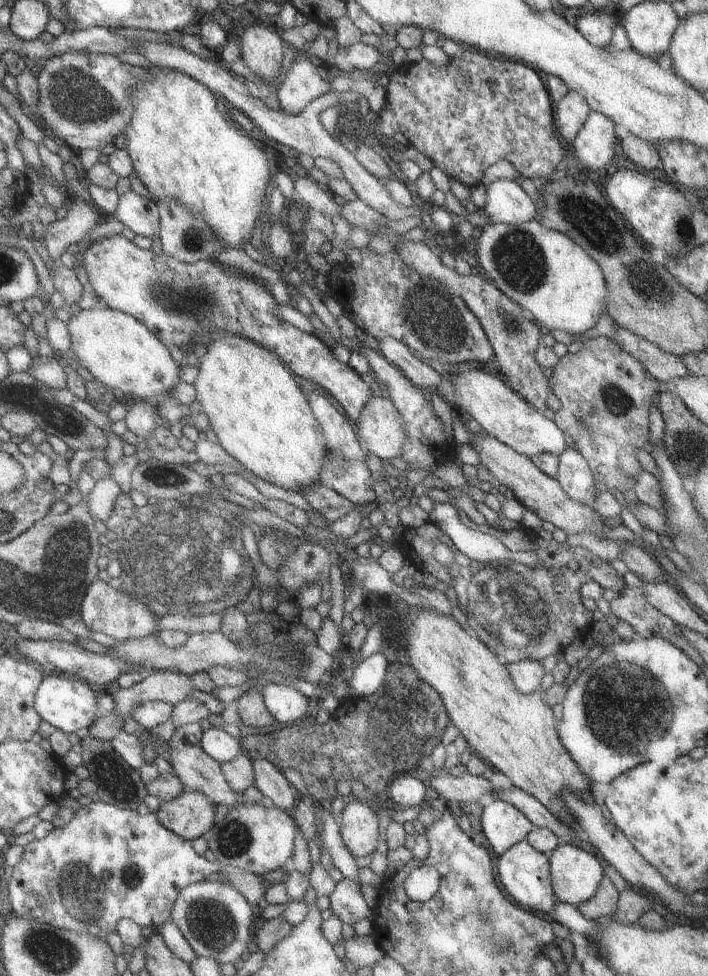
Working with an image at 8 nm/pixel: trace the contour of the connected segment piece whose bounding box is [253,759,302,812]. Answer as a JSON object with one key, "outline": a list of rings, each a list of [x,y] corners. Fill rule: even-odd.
{"outline":[[[267,759],[253,761],[254,787],[266,800],[286,812],[291,812],[302,797],[285,778],[284,772],[274,767]]]}

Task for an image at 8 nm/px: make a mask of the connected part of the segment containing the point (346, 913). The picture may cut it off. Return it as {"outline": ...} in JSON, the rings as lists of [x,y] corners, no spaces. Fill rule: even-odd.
{"outline":[[[345,878],[335,884],[334,891],[328,896],[331,909],[344,923],[354,926],[361,919],[374,919],[374,910],[368,907],[358,881]]]}

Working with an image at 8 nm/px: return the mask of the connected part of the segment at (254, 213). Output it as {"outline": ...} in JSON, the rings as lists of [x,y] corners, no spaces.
{"outline":[[[157,68],[146,69],[151,76],[151,82],[137,83],[133,94],[131,95],[131,103],[134,110],[131,124],[124,130],[126,133],[126,151],[133,163],[133,174],[137,180],[143,185],[143,188],[149,193],[152,199],[167,201],[168,203],[177,203],[182,206],[194,219],[201,219],[205,226],[211,231],[215,240],[224,249],[244,249],[248,242],[252,239],[252,230],[256,226],[256,222],[261,220],[262,210],[264,210],[264,195],[266,187],[271,180],[271,171],[268,158],[261,150],[259,143],[256,143],[251,134],[247,134],[236,126],[233,121],[226,119],[218,111],[218,102],[214,99],[212,92],[203,86],[200,82],[193,80],[190,76],[183,73],[172,71],[169,69],[159,70]]]}

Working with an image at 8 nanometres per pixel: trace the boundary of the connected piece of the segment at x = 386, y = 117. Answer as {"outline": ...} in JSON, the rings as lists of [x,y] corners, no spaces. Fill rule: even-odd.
{"outline":[[[467,48],[462,56],[456,56],[456,58],[449,60],[449,64],[445,66],[432,64],[425,59],[416,63],[405,62],[401,66],[392,66],[384,77],[387,90],[386,105],[384,106],[384,109],[375,116],[374,126],[376,128],[376,133],[380,137],[392,137],[396,133],[402,132],[406,139],[408,139],[409,145],[414,146],[418,152],[422,153],[426,158],[429,158],[436,169],[443,171],[450,179],[460,181],[467,187],[480,185],[486,169],[502,159],[506,159],[510,162],[520,175],[523,175],[528,179],[535,180],[536,182],[548,180],[556,169],[556,166],[562,161],[562,158],[565,157],[553,126],[554,104],[551,102],[549,93],[545,88],[545,82],[542,80],[543,78],[536,73],[536,70],[532,70],[532,68],[528,68],[526,65],[522,66],[520,65],[520,62],[514,63],[514,60],[510,62],[510,60],[507,59],[498,60],[498,58],[491,54],[487,54],[486,52],[480,53],[478,50],[469,49],[470,48]],[[491,81],[496,82],[494,90],[489,88]]]}

